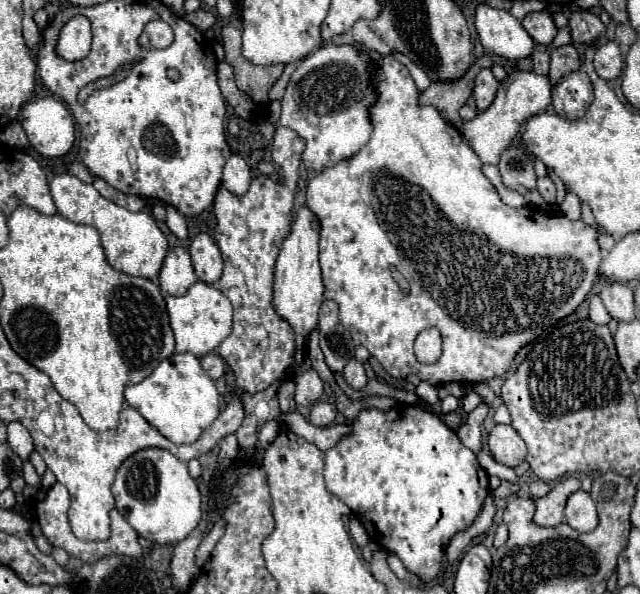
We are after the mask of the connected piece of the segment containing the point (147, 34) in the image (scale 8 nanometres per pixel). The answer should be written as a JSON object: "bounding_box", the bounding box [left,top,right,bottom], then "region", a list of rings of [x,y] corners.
{"bounding_box":[139,20,173,48],"region":[[[153,20],[145,26],[145,30],[139,36],[141,48],[167,48],[173,42],[173,28],[163,20]]]}

